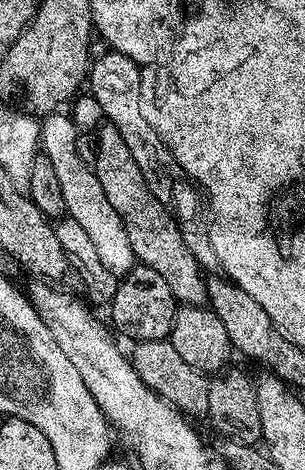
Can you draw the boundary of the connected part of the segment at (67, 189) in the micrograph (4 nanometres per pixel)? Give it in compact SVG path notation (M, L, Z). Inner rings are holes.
M53 113L43 116L40 124L39 150L54 165L54 173L58 182L62 184L62 197L67 218L78 221L82 229L90 237L102 265L110 269L118 277L124 276L131 267L137 266L138 260L134 249L130 249L130 237L126 237L126 225L122 225L122 217L106 201L106 192L90 166L89 160L82 154L81 144L78 142L78 132L72 123L71 114Z

